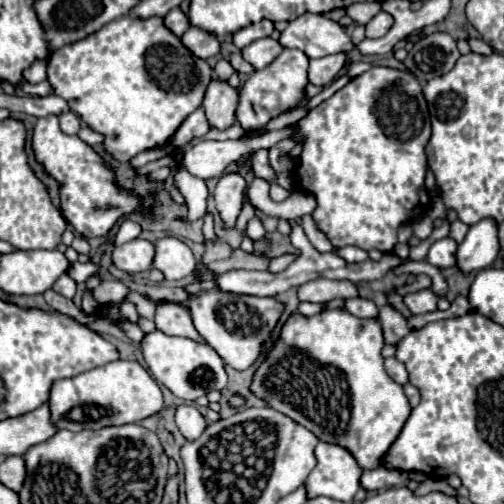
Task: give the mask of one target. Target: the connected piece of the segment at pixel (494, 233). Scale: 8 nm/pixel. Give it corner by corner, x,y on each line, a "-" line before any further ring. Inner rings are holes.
482,218
478,224
472,224
464,242
458,246
458,268
462,272
482,270
488,268
500,254
500,242
498,242
498,222
494,218

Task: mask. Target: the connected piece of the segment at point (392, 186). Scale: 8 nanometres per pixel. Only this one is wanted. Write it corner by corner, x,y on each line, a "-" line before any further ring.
372,66
368,72
350,80
330,100
310,110
310,114
298,122
298,138
304,138
298,186
316,196
318,208
312,216
334,248
358,246
362,250
376,248
388,254
398,244
398,228
428,212
430,196
424,186
428,170
424,148
430,140
430,116
422,84
412,74

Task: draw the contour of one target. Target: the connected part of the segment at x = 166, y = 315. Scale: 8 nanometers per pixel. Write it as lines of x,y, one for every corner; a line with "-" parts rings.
180,304
158,306
154,322
156,322
156,328
168,336
182,336
182,338
190,338
194,342
204,344
204,338
194,328
190,314

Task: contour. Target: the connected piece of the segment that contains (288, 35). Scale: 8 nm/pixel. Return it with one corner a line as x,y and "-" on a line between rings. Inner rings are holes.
304,14
292,20
280,36
284,48
298,48
308,58
324,58
328,54
352,52
354,44
344,28
322,14

